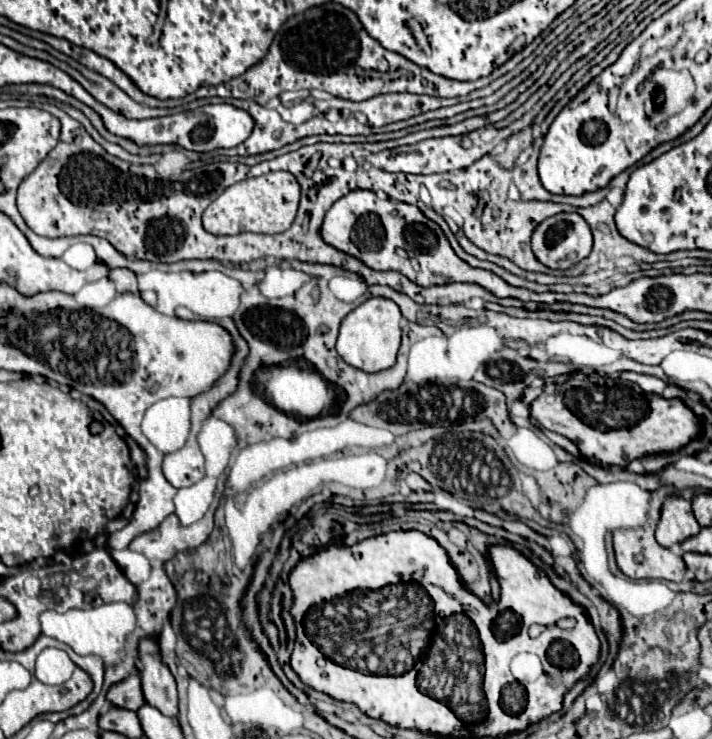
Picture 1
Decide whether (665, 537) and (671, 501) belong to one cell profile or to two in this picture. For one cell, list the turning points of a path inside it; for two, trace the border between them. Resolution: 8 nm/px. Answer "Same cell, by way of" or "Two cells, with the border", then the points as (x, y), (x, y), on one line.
Same cell, by way of (672, 521)

